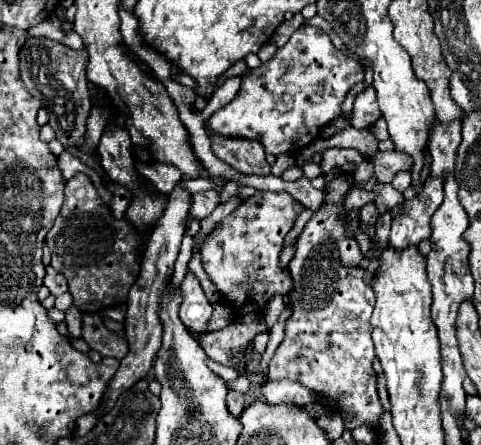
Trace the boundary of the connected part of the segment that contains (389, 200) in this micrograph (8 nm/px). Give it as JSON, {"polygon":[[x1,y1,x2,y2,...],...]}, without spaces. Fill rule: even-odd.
{"polygon":[[377,185,375,191,379,193,379,197,375,199,375,205,377,205,379,213,383,213,383,211,391,211,397,203,403,201,401,193,397,193,391,185]]}

